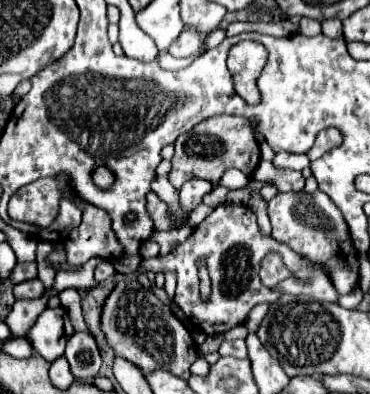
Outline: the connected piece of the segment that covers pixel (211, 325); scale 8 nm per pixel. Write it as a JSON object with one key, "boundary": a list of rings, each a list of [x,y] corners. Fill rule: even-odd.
{"boundary":[[[220,204],[202,224],[198,224],[192,230],[192,234],[186,238],[186,242],[178,244],[166,256],[158,254],[154,258],[142,259],[141,264],[147,272],[174,272],[176,274],[178,284],[176,284],[174,300],[184,310],[186,318],[206,334],[220,334],[220,332],[234,328],[236,324],[244,324],[248,312],[256,304],[260,304],[260,302],[272,304],[282,294],[296,294],[296,296],[298,294],[310,294],[318,300],[328,300],[328,302],[338,300],[338,292],[332,286],[326,272],[320,270],[320,266],[312,268],[310,262],[300,258],[288,246],[276,242],[272,236],[260,234],[254,212],[248,206],[242,206],[242,204]],[[268,252],[280,254],[284,264],[288,266],[288,270],[304,268],[304,280],[306,282],[300,282],[298,278],[290,276],[284,282],[280,282],[276,288],[262,286],[258,270],[260,270],[260,262],[264,260],[264,256]],[[200,258],[206,260],[206,268],[208,268],[210,282],[212,282],[212,296],[210,296],[208,302],[200,302],[200,292],[198,292],[200,278],[198,278],[198,272],[196,272],[196,262]]]}

